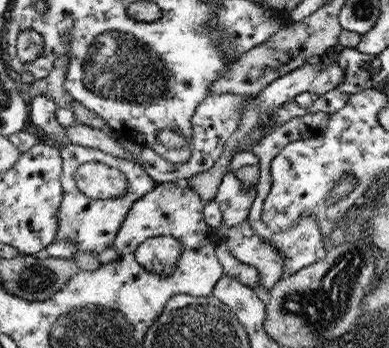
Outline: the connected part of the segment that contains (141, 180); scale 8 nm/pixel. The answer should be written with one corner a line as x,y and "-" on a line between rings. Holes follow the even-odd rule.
69,143
61,149
61,155
63,155
64,198
61,201
59,213
56,214
57,223
60,224
59,229
56,230
56,240
62,240
62,238
72,240
76,244
77,254
79,252
90,252
97,257
100,252
113,246
118,230
121,229
121,225
132,204
138,198
151,192
156,187
157,182
154,178
151,178
151,175
140,163
116,157
102,150
-
89,162
103,163
107,166
118,168
127,177
127,192
117,198
105,198
102,200
89,198
80,190
76,180
77,170
82,164

